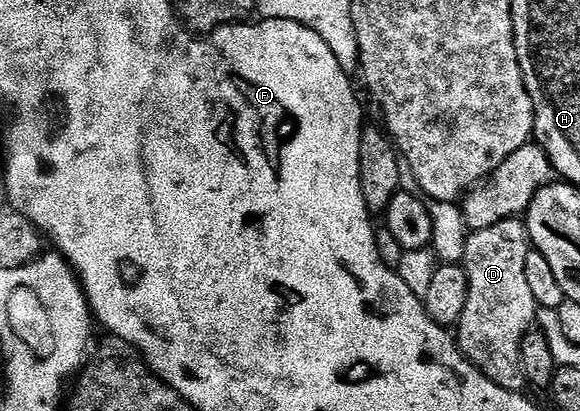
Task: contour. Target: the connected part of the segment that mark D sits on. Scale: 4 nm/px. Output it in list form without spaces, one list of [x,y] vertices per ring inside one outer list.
[[[520,217],[508,218],[499,224],[491,224],[491,228],[472,231],[466,240],[466,252],[463,267],[469,287],[467,302],[463,307],[461,318],[455,325],[457,346],[480,370],[499,388],[516,390],[526,389],[527,383],[524,368],[521,366],[521,345],[525,334],[534,329],[537,321],[538,304],[531,292],[531,284],[523,271],[527,268],[527,252],[531,248],[529,230]]]

